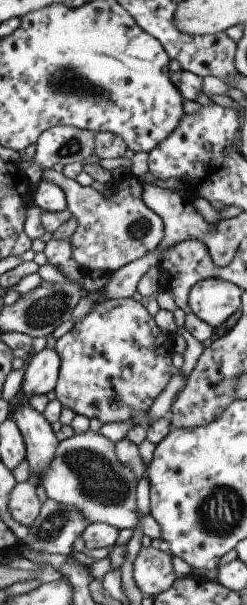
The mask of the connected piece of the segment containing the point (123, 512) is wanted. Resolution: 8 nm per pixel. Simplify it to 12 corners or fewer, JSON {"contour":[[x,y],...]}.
{"contour":[[85,431],[58,442],[46,498],[90,523],[137,524],[135,475],[114,444]]}

